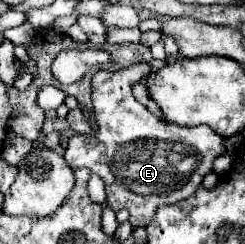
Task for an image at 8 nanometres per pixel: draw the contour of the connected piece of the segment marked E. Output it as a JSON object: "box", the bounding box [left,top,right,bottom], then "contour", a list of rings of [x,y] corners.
{"box":[63,63,225,227],"contour":[[[137,63],[115,73],[97,71],[91,79],[91,103],[99,129],[95,135],[73,135],[63,153],[71,169],[85,167],[103,179],[107,205],[113,211],[127,209],[133,227],[145,227],[159,205],[187,199],[211,171],[213,159],[225,153],[225,139],[207,125],[179,127],[163,123],[133,97],[131,85],[149,71],[149,63]]]}

